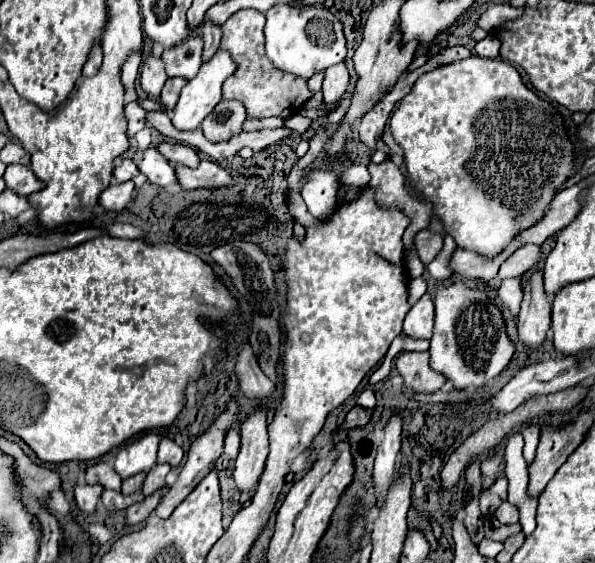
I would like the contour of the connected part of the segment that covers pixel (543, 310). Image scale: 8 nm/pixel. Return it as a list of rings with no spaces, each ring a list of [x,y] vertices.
[[[532,268],[526,272],[524,284],[524,300],[518,316],[518,336],[528,350],[538,350],[546,342],[546,334],[550,330],[550,298],[542,288],[542,272]]]

